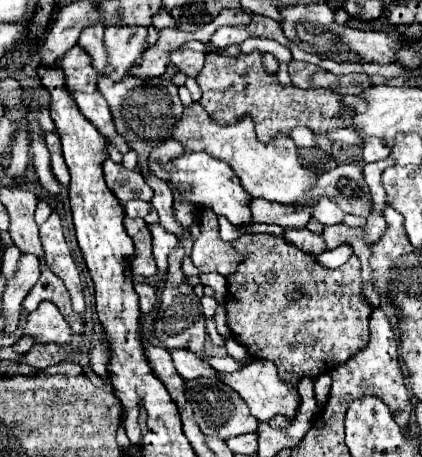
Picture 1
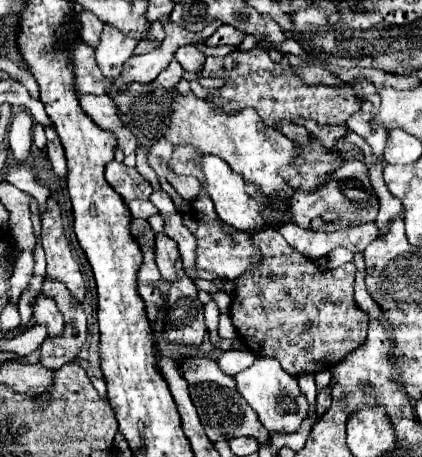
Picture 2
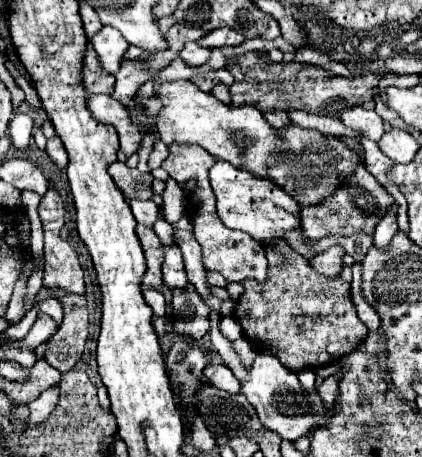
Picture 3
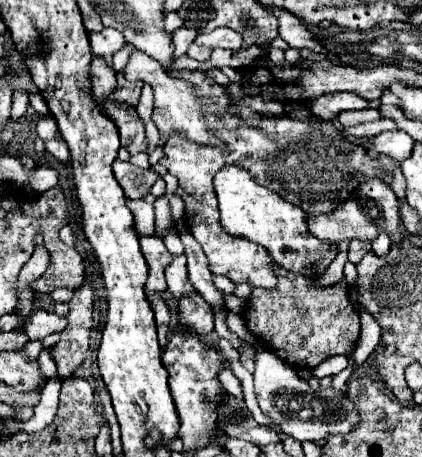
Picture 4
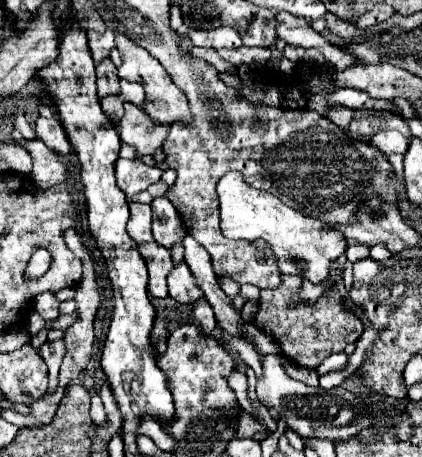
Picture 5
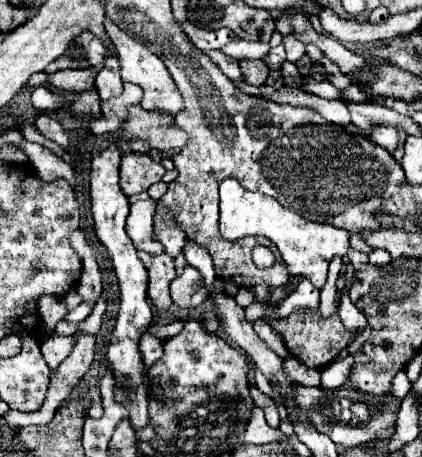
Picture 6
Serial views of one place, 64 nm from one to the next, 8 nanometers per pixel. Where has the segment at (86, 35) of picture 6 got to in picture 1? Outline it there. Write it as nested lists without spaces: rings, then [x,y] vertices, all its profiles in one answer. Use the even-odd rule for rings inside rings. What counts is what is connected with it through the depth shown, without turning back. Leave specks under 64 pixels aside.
[[[112,26],[104,32],[104,44],[108,50],[108,66],[106,74],[118,82],[128,76],[130,66],[142,56],[146,46],[147,27]]]

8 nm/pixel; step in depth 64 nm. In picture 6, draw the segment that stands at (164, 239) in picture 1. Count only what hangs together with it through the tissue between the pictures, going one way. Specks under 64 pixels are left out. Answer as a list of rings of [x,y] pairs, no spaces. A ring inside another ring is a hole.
[[[186,266],[182,274],[172,280],[170,294],[180,308],[196,308],[208,298],[208,290],[202,282],[202,276],[192,266]]]

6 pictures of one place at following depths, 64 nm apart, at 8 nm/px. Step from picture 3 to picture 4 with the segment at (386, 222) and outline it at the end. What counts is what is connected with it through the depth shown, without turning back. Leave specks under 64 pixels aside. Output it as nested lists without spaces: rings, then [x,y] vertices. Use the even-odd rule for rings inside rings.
[[[380,232],[380,236],[372,242],[372,252],[378,256],[384,256],[388,254],[388,250],[390,250],[390,236],[386,232]]]

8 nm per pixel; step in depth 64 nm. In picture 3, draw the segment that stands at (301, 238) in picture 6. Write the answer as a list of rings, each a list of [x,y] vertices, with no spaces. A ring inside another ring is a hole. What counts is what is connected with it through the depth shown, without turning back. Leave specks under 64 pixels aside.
[[[216,160],[214,166],[208,170],[208,176],[210,176],[214,196],[216,196],[218,216],[224,222],[224,226],[232,230],[242,230],[250,234],[254,240],[264,242],[264,244],[282,240],[288,228],[300,228],[298,204],[274,182],[260,180],[244,170],[234,168],[232,164],[224,160]]]

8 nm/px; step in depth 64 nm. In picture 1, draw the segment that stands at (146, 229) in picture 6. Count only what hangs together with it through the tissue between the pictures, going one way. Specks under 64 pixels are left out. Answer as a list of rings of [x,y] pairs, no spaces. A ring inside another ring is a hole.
[[[132,200],[128,204],[124,204],[124,214],[130,218],[144,218],[150,210],[148,202],[140,202],[140,200]]]

